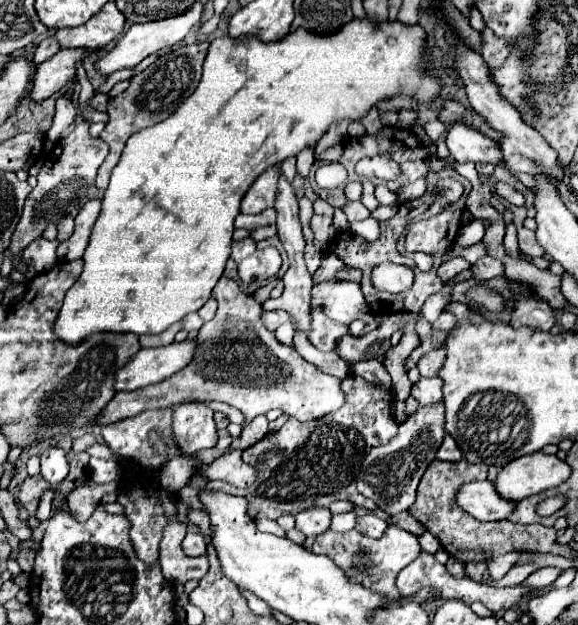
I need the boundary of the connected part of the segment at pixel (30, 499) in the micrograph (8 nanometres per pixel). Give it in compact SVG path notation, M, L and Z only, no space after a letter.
M28 476L22 486L20 486L20 504L22 508L28 512L28 518L26 518L26 524L34 530L40 520L36 518L36 510L38 510L38 502L40 502L40 494L42 490L50 488L50 484L42 478L42 476Z

